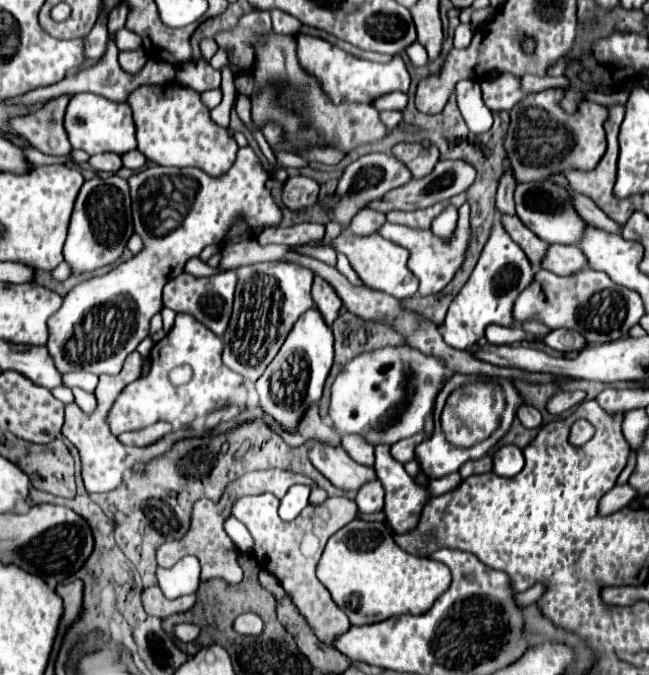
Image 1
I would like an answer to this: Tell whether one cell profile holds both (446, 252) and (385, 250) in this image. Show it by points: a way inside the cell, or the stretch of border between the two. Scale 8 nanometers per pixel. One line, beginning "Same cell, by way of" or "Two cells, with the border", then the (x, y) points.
Two cells, with the border (378, 232), (382, 237), (393, 241), (396, 245), (400, 245), (400, 247), (407, 249), (407, 252), (409, 252), (407, 266), (419, 281), (417, 294)

